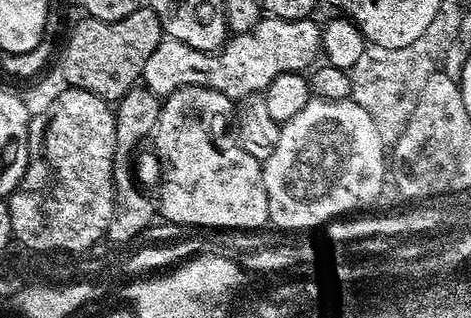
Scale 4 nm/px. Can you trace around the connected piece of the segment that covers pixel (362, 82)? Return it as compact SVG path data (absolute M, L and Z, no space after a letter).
M423 42L415 48L411 47L411 50L407 50L407 46L384 48L369 44L360 55L359 62L354 64L349 72L352 78L351 98L359 106L363 106L367 114L371 114L375 126L379 126L379 134L386 142L393 142L400 135L412 111L415 110L417 96L424 86L423 66L421 70L419 66L415 66L419 60L415 54L417 50L423 52Z

